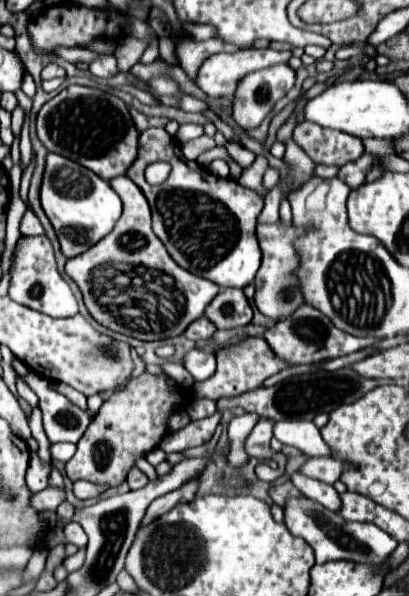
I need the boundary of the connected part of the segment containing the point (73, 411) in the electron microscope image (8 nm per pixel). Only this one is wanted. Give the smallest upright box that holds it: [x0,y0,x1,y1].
[21,371,91,443]

